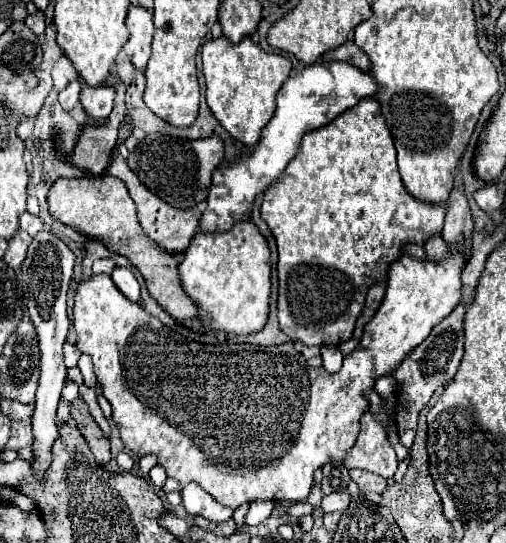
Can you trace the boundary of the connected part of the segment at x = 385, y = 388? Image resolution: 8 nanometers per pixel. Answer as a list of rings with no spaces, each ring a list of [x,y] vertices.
[[[382,375],[376,379],[374,383],[374,389],[380,397],[386,397],[386,395],[394,395],[396,391],[396,383],[394,383],[394,377],[392,375]]]

